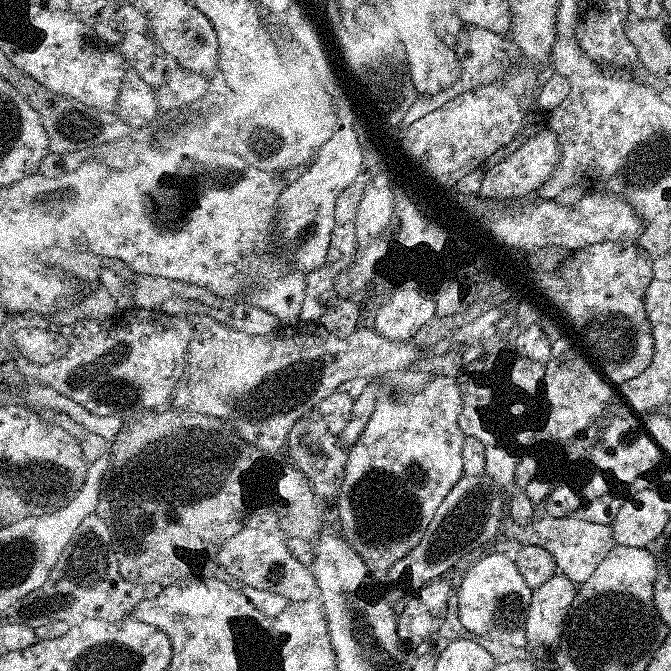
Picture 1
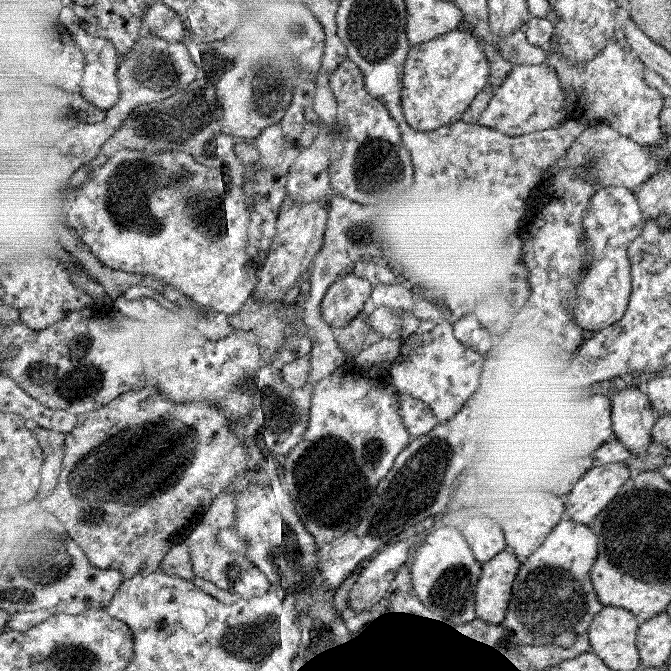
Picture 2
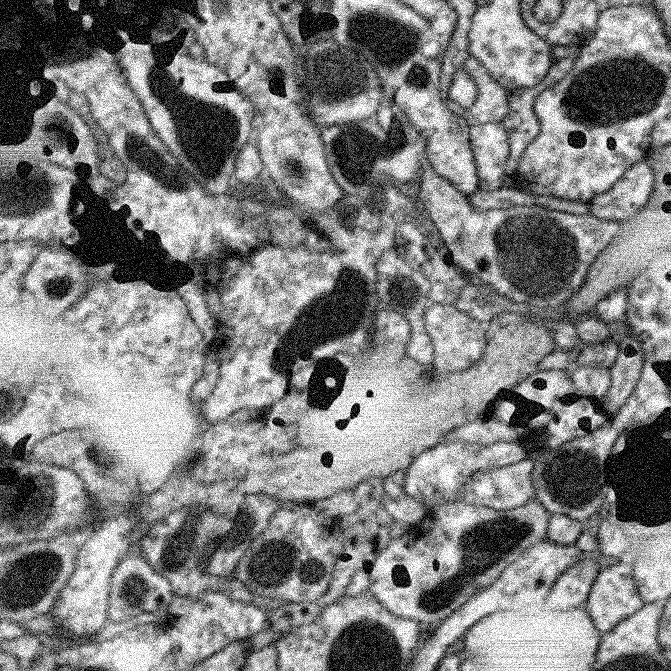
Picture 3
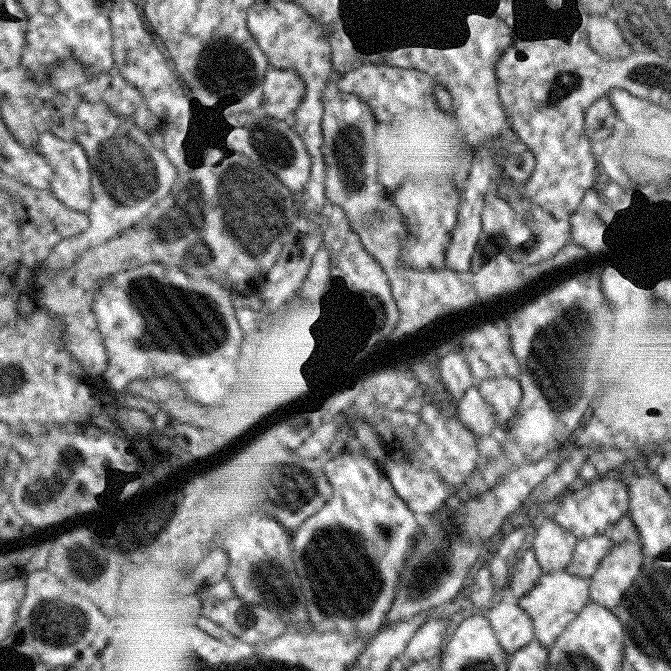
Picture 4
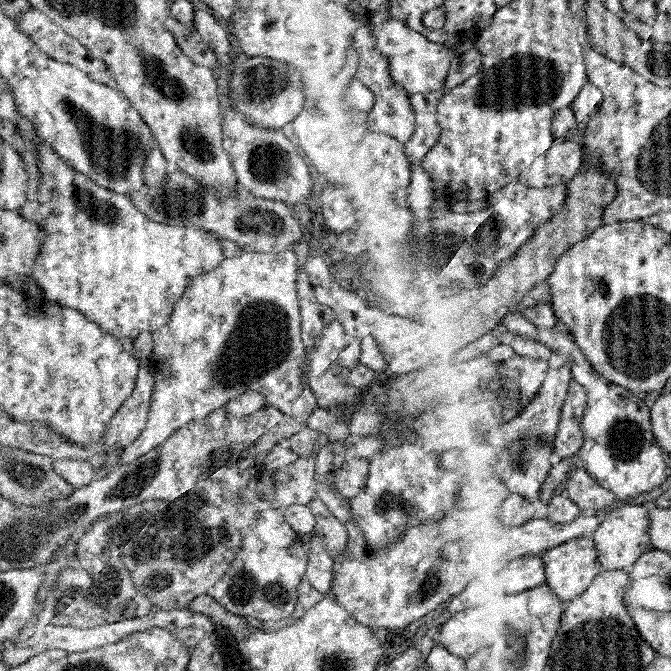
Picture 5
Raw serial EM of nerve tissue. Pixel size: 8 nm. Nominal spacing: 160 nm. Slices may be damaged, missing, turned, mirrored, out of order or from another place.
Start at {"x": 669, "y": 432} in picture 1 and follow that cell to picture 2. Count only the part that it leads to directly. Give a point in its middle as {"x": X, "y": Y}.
{"x": 634, "y": 417}

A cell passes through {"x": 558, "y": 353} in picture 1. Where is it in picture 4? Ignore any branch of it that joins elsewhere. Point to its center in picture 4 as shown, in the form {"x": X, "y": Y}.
{"x": 484, "y": 339}

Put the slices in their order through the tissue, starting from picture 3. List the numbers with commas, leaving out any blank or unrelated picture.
3, 5, 1, 2, 4

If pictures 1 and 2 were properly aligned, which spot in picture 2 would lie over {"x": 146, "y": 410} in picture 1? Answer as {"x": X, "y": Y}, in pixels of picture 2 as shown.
{"x": 104, "y": 406}

